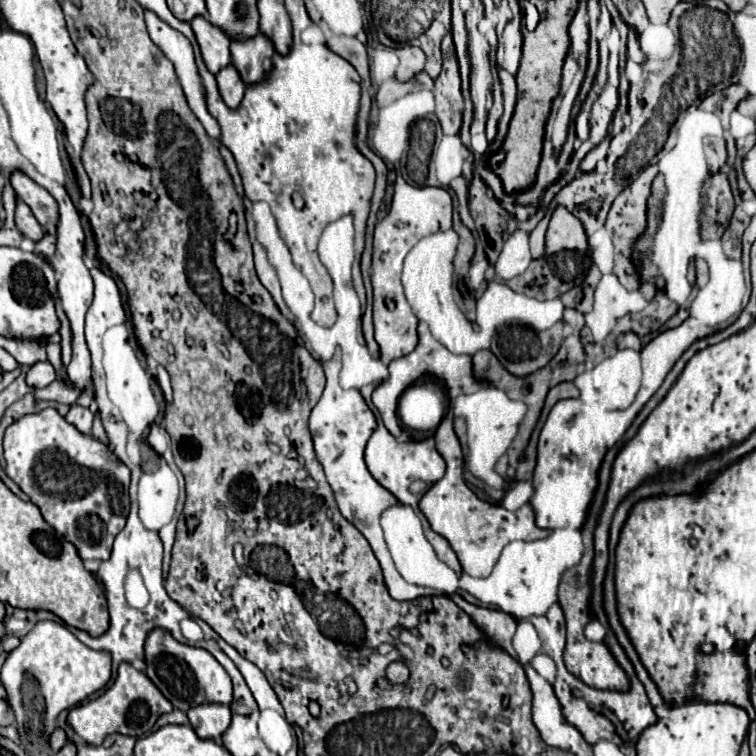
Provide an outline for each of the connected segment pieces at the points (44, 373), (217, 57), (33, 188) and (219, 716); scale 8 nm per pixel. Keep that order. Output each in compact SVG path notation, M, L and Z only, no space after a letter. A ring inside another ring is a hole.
M44 361L44 363L34 363L32 369L30 369L28 375L26 375L26 383L28 383L30 387L36 387L36 389L48 387L54 379L56 379L56 371L54 371L54 367L52 367L48 361Z
M196 15L190 21L190 25L194 29L196 41L200 45L200 51L202 51L202 57L204 57L208 69L212 69L212 73L218 73L224 65L230 63L228 35L224 33L222 27L210 23L204 15Z
M14 171L10 181L12 181L16 195L32 209L34 217L38 219L42 227L46 227L48 223L54 223L54 225L58 223L56 199L44 187L40 187L36 181L32 181L22 171Z
M204 703L188 709L190 725L194 727L196 735L202 739L220 739L220 733L228 729L228 721L232 717L228 705L220 703Z

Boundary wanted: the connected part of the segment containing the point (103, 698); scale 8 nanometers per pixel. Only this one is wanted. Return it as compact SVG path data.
M120 663L114 685L108 687L100 697L74 707L68 713L68 725L86 743L102 745L104 737L108 737L112 733L130 735L130 737L148 735L152 731L156 719L164 713L170 713L172 709L174 709L172 703L160 693L160 689L142 671L136 671L130 663Z

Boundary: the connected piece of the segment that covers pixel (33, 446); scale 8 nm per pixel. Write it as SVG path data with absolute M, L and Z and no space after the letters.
M48 407L40 413L24 415L6 429L4 457L6 473L18 483L18 487L30 497L30 501L38 505L46 523L76 547L82 561L106 561L110 557L114 537L124 529L130 509L130 469L120 463L104 443L100 443L92 435L84 437L74 425L68 425L68 421L56 409Z

